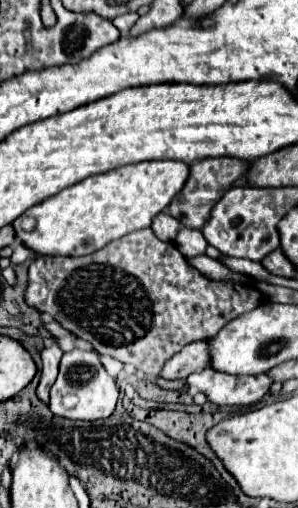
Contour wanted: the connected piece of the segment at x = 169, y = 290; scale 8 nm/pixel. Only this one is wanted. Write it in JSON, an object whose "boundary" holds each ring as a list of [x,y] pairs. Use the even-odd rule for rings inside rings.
{"boundary":[[[151,228],[127,234],[105,248],[79,256],[39,256],[29,266],[29,286],[25,290],[27,306],[41,314],[49,314],[65,330],[89,342],[101,356],[115,358],[123,364],[133,364],[147,376],[157,378],[163,364],[177,354],[183,346],[213,338],[229,320],[245,314],[265,302],[265,296],[256,287],[221,280],[215,282],[187,264],[185,256],[177,250],[175,242],[159,240]]]}

